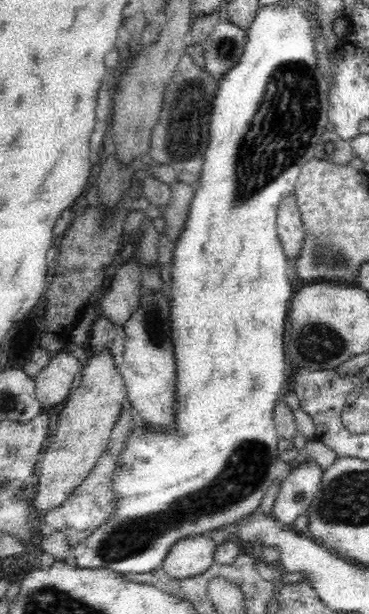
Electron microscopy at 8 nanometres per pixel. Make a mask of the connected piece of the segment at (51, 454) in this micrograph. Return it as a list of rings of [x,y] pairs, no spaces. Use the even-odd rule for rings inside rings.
[[[109,351],[93,355],[83,367],[77,385],[71,389],[59,415],[59,429],[53,431],[49,443],[45,445],[45,455],[41,455],[41,471],[37,483],[39,491],[33,499],[33,507],[39,511],[39,521],[47,515],[47,511],[55,511],[55,507],[67,501],[67,497],[91,473],[97,459],[107,451],[113,425],[123,411],[123,401],[127,399],[127,385],[119,375],[117,365],[119,359]]]

